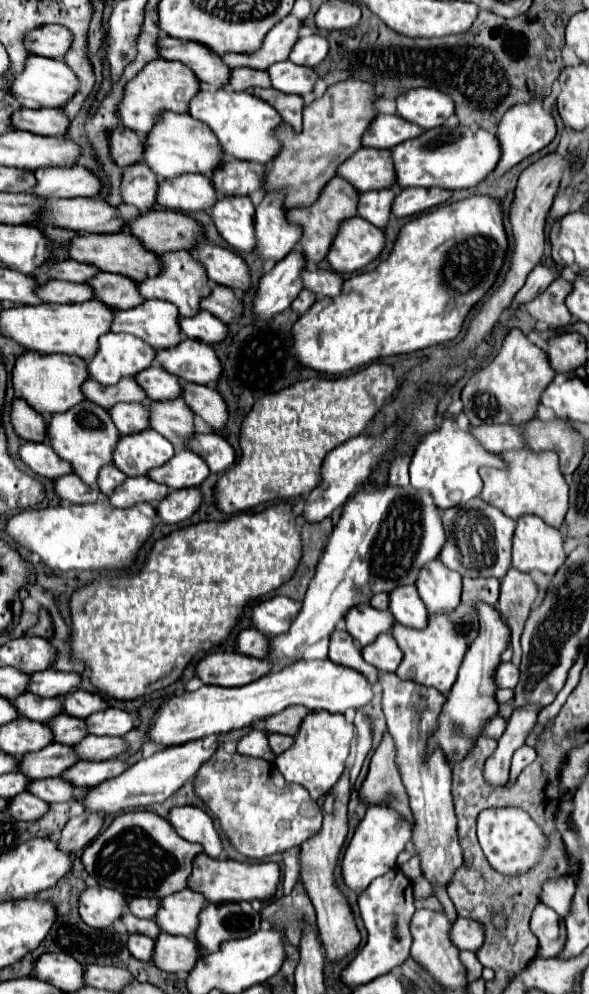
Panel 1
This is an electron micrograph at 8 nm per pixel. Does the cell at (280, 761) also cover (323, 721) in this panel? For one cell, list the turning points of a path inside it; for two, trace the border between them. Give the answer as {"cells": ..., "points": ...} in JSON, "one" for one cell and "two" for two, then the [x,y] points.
{"cells":"one","points":[[303,765]]}

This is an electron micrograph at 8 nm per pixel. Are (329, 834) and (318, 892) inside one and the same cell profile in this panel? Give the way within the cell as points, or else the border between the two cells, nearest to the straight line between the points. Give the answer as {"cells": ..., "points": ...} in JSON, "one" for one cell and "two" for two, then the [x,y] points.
{"cells":"one","points":[[313,863]]}

